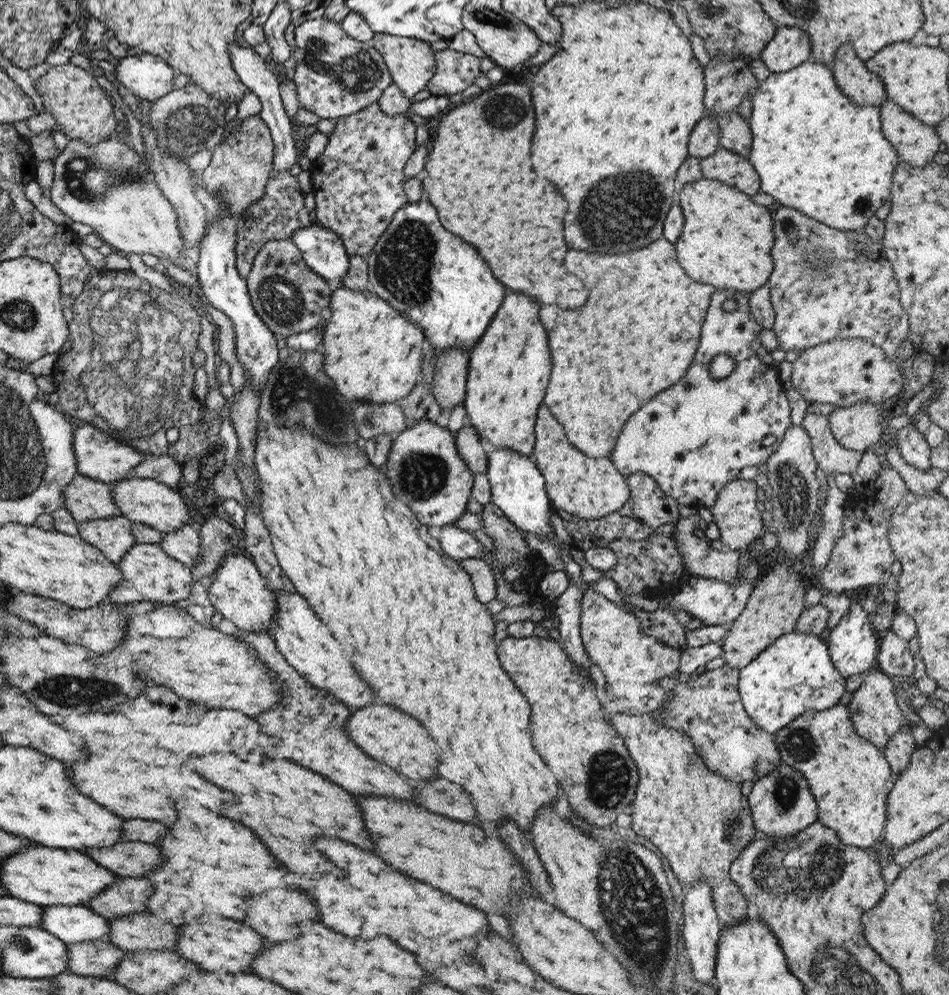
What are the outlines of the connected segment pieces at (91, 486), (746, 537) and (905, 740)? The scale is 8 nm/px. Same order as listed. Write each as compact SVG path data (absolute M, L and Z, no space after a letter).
M75 475L63 488L62 508L76 524L120 515L112 504L112 486L83 475Z
M735 479L724 485L717 494L716 500L710 507L713 522L719 529L719 538L723 544L727 544L729 550L741 550L761 536L765 527L760 518L760 507L755 503L756 484L753 480Z
M907 726L897 730L887 740L882 752L887 764L889 764L890 774L893 778L896 778L904 770L903 768L907 766L907 762L909 762L909 758L911 758L916 746Z

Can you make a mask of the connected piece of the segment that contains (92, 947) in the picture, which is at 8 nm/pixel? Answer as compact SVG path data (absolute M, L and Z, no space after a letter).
M106 940L65 943L65 948L67 971L83 977L110 979L112 970L125 955L125 951L119 950Z

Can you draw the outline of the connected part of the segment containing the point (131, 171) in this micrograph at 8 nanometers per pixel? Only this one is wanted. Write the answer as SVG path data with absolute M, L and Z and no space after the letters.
M119 131L107 139L95 147L87 147L80 141L69 140L65 149L52 161L53 179L49 195L51 202L72 222L90 226L92 233L107 243L114 252L122 250L127 254L129 252L139 255L153 254L159 262L170 260L181 266L179 258L190 253L183 246L177 218L171 208L173 204L165 196L161 196L153 180L153 172L149 170L148 161L138 156L132 148L127 148L123 142L124 137Z

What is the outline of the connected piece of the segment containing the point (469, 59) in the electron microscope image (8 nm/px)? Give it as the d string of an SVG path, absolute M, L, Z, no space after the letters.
M448 49L433 53L435 71L427 82L426 89L431 95L451 95L465 90L474 83L480 73L479 59L470 54Z

